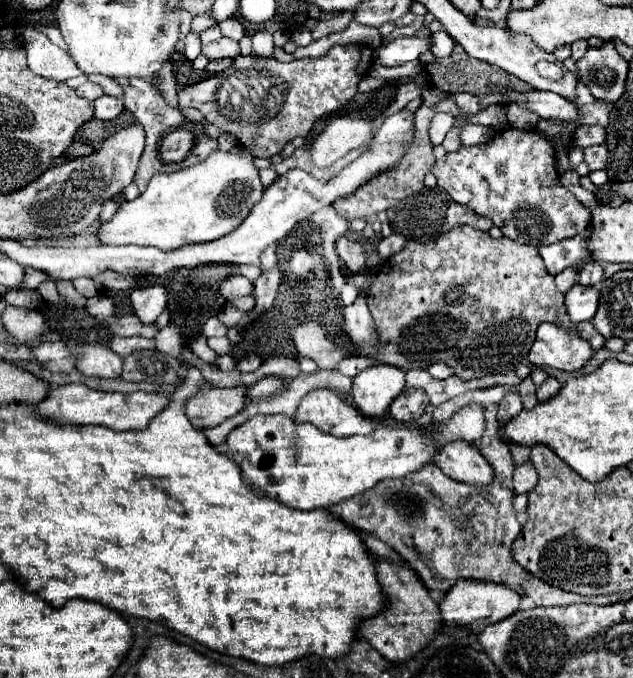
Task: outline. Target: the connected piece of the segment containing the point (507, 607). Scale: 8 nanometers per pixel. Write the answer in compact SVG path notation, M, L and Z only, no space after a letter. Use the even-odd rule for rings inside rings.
M458 581L442 599L440 603L440 613L444 619L444 625L454 627L454 625L462 625L462 627L470 627L470 629L480 629L492 623L498 623L506 617L510 617L512 613L520 611L520 597L516 591L504 587L504 585L496 585L496 583L484 583L484 581Z

